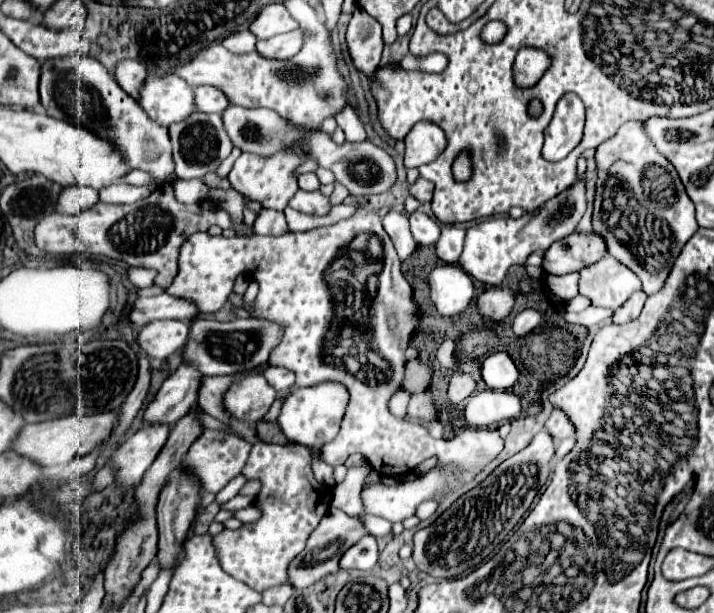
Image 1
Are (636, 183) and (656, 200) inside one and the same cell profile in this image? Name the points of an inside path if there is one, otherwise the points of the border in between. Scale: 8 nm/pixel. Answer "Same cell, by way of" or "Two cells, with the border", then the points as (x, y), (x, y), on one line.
Same cell, by way of (644, 203)

